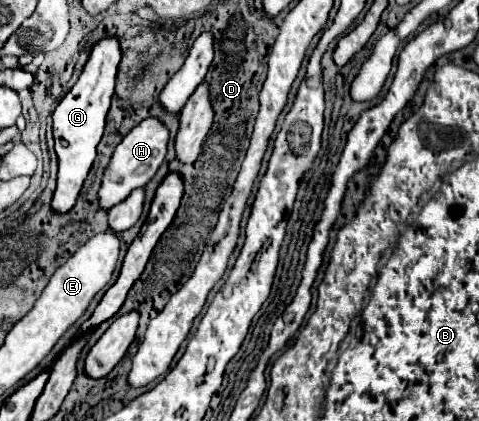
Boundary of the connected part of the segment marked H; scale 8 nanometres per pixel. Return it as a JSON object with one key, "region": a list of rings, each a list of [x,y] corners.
{"region":[[[147,118],[139,122],[113,150],[113,156],[103,172],[101,188],[99,188],[99,208],[109,210],[115,204],[123,202],[135,188],[145,186],[161,166],[165,154],[167,154],[167,140],[169,140],[169,130],[157,120],[157,118]]]}

